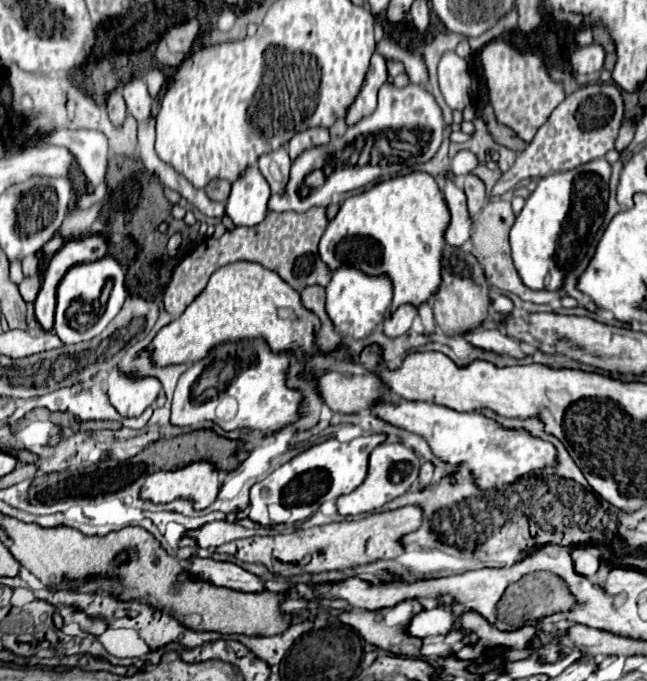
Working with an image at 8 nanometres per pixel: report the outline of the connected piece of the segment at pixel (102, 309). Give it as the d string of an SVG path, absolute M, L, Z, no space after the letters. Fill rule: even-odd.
M104 256L94 262L76 264L68 270L56 290L56 318L54 332L64 344L78 344L96 338L122 310L126 298L126 268L114 258Z

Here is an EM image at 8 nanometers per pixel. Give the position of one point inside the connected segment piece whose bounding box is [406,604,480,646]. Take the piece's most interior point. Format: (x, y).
(439, 621)

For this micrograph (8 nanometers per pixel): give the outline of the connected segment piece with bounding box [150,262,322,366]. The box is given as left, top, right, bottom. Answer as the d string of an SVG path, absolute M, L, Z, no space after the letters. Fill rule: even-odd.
M236 262L216 270L208 288L180 318L158 332L150 348L154 350L152 360L158 366L192 364L208 356L216 346L254 338L266 340L270 350L276 354L290 352L292 356L310 358L312 354L322 354L316 344L318 330L318 316L302 304L300 292L290 288L276 272L254 262Z

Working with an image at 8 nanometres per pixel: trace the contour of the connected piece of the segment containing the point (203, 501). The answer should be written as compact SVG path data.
M192 462L180 470L162 470L148 476L140 496L152 502L172 502L176 498L188 498L196 510L208 508L220 494L222 480L218 468L208 462Z

